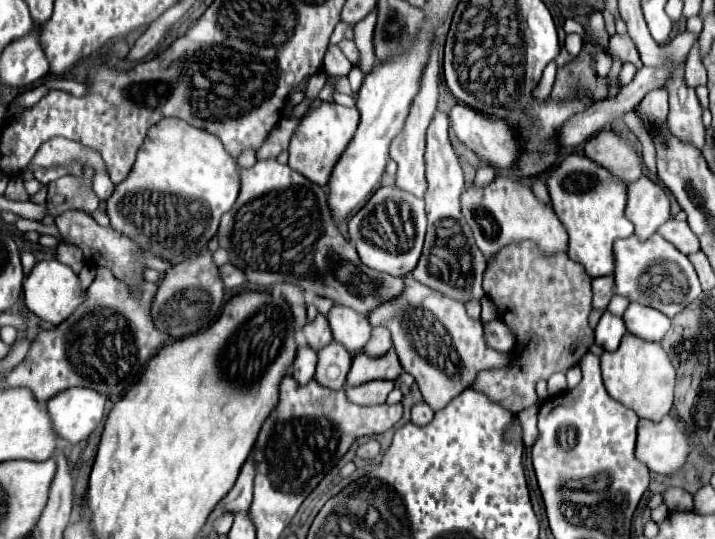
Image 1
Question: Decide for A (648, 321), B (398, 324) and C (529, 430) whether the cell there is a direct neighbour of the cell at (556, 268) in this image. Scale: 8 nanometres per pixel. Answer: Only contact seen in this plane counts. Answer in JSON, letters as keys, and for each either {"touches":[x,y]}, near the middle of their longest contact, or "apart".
{"A":"apart","B":{"touches":[489,369]},"C":{"touches":[527,407]}}

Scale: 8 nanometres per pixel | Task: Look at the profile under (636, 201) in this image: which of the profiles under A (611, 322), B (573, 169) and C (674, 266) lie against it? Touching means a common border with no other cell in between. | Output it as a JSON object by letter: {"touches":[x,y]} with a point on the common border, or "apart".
{"A":"apart","B":{"touches":[624,211]},"C":{"touches":[645,239]}}

